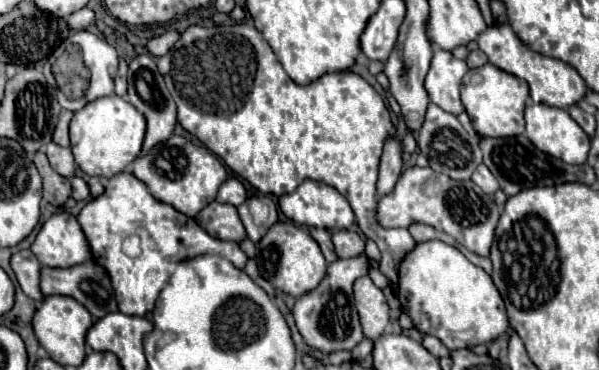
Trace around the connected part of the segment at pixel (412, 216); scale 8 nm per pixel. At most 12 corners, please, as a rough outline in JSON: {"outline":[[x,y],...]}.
{"outline":[[407,168],[383,228],[429,224],[489,256],[499,208],[471,180]]}

